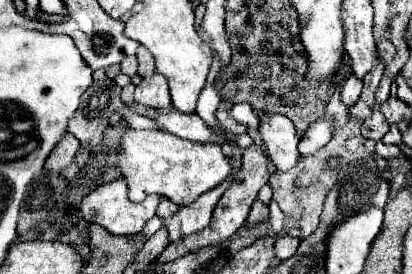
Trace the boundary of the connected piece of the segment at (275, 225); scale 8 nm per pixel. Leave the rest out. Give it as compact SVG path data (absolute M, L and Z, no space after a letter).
M273 199L269 204L269 211L269 227L263 237L279 234L284 224L284 214Z

